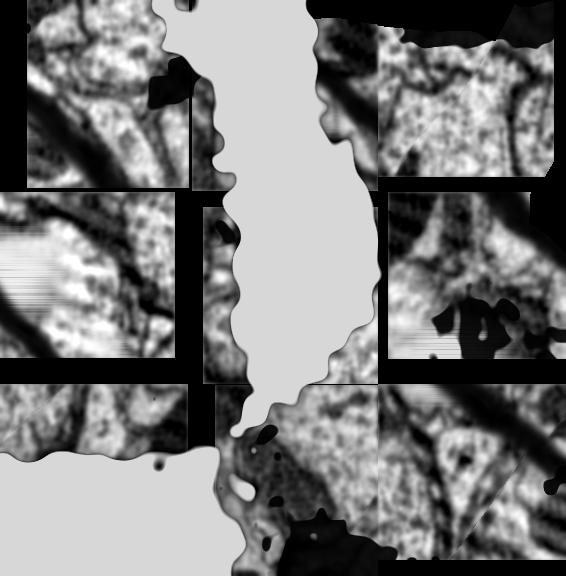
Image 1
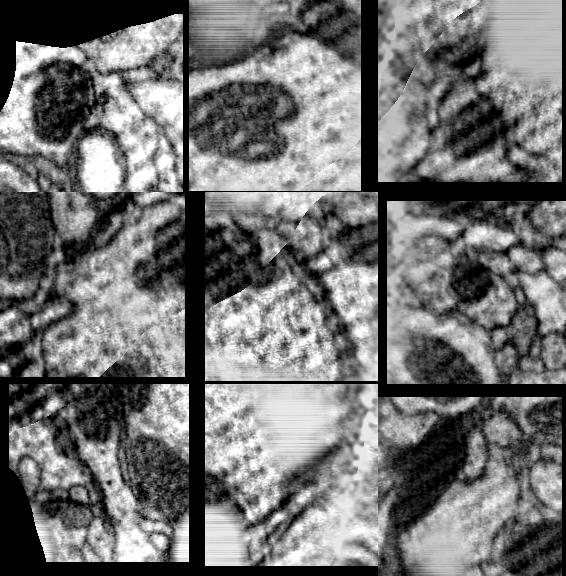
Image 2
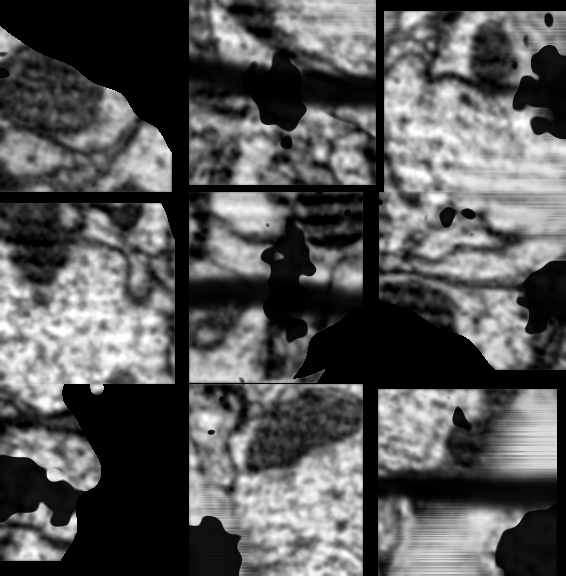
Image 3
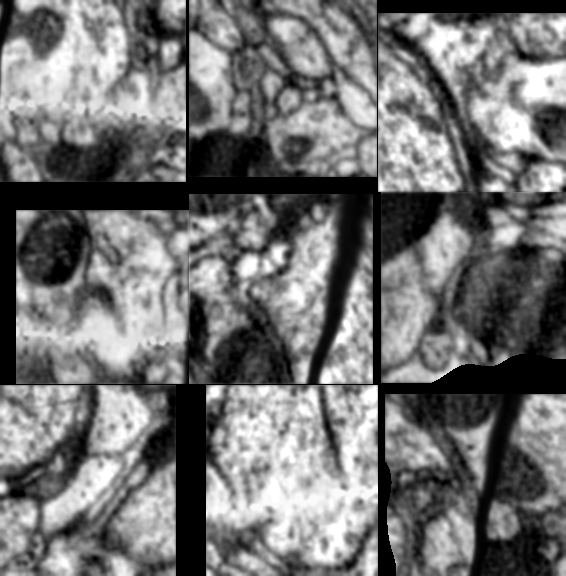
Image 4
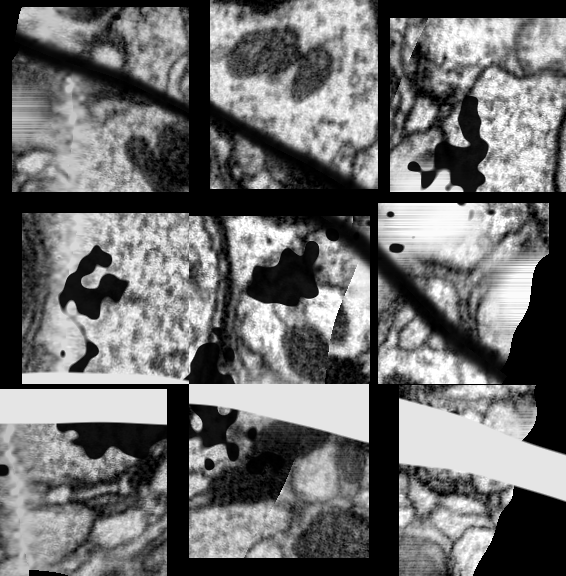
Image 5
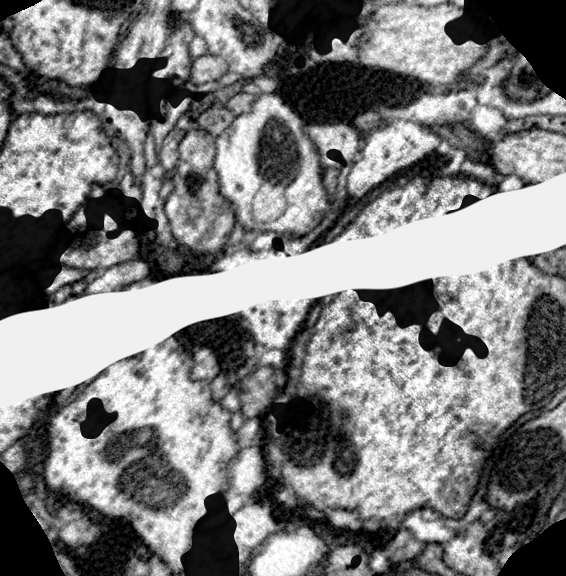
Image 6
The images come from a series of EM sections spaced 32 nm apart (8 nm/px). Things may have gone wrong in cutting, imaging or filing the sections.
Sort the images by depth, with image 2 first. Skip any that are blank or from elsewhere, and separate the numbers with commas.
2, 3, 1, 6, 5, 4

